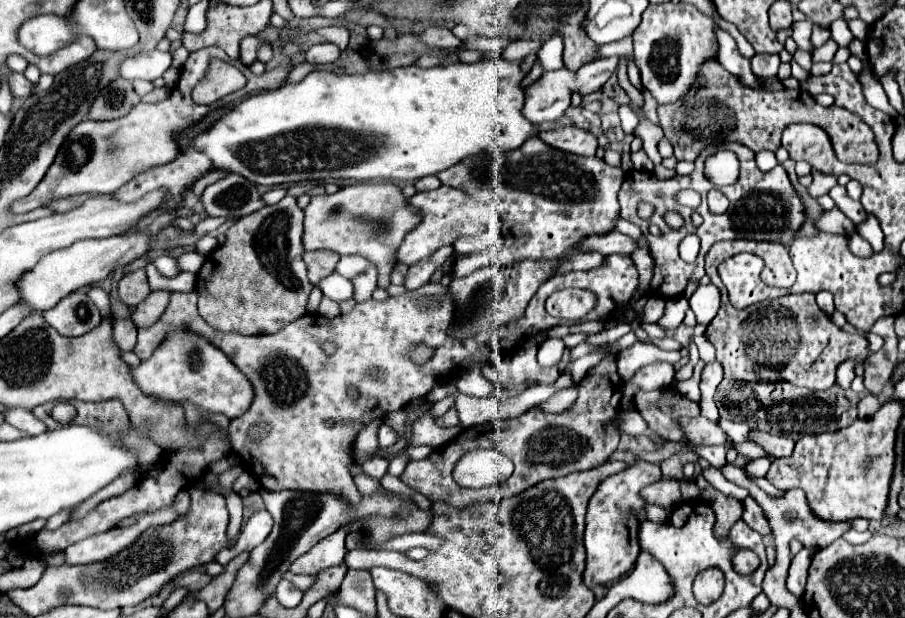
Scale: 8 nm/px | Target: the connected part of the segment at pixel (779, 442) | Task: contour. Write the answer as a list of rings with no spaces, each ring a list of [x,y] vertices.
[[[751,430],[749,436],[747,436],[747,442],[753,442],[753,444],[759,444],[763,446],[765,450],[773,452],[773,456],[789,456],[793,452],[793,446],[795,442],[791,438],[781,438],[781,436],[773,436],[773,434],[767,434],[763,430]]]

